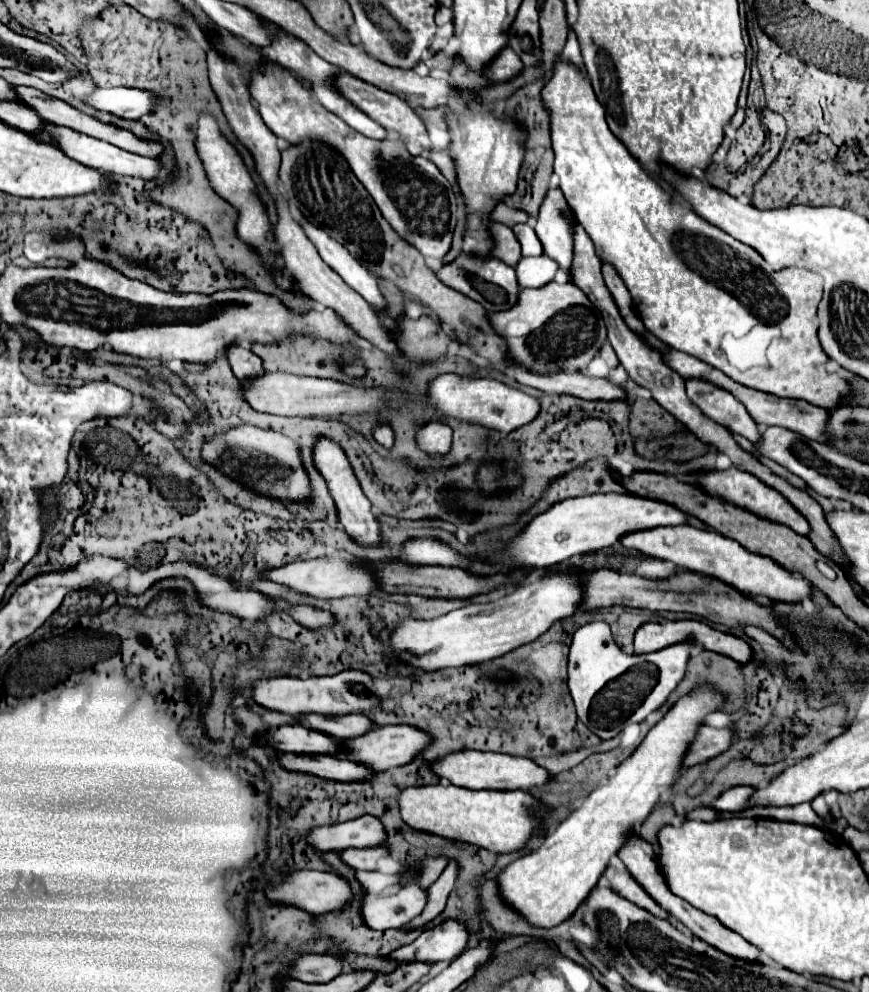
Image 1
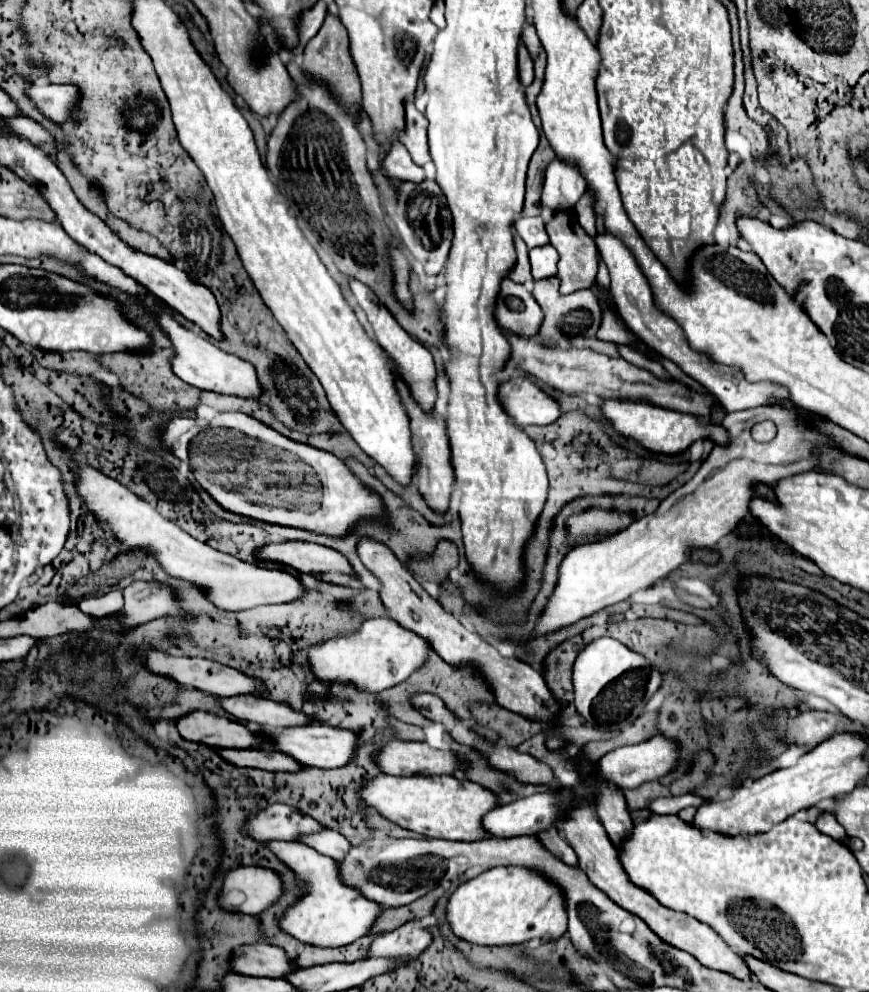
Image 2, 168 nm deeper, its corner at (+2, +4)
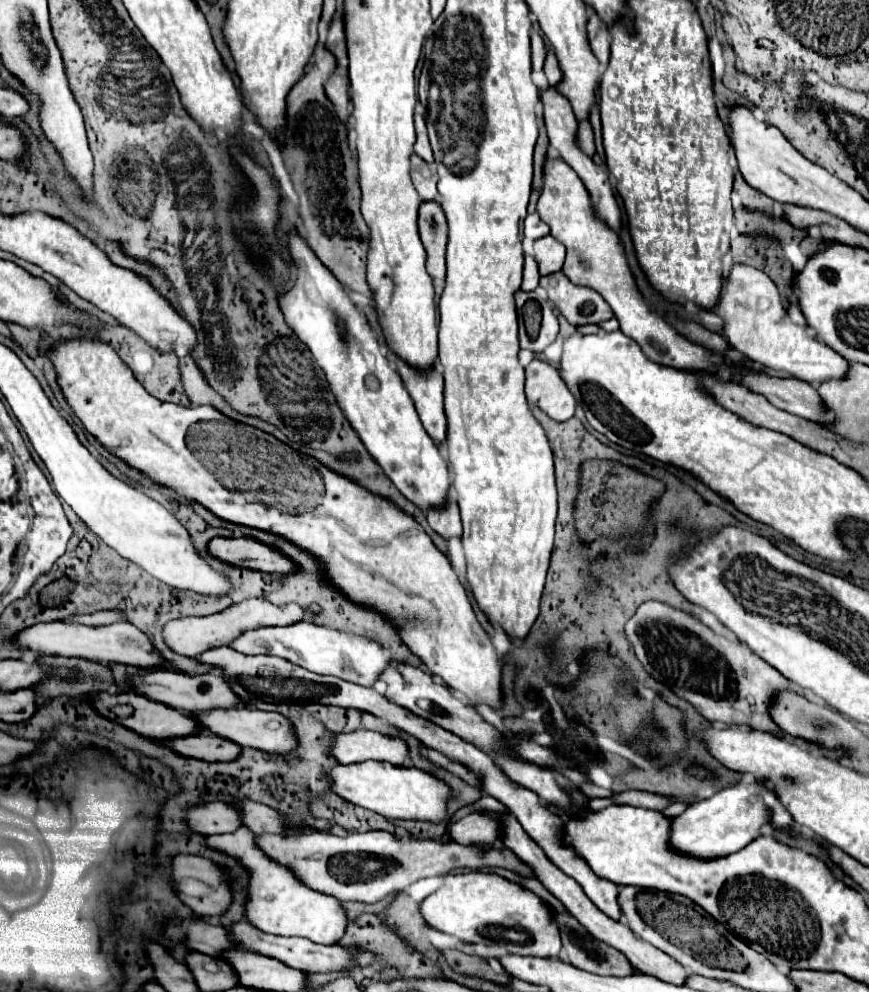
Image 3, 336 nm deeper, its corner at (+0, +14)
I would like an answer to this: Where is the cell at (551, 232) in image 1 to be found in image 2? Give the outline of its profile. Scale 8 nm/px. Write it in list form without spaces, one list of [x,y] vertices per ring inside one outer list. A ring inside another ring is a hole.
[[[552,159],[546,169],[546,181],[542,191],[542,207],[546,209],[572,209],[576,201],[586,193],[586,179],[578,175],[578,167]]]

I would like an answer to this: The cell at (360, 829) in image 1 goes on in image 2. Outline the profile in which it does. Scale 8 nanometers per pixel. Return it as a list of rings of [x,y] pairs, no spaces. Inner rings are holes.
[[[280,803],[256,811],[246,821],[246,827],[242,827],[242,831],[256,841],[268,841],[268,839],[290,841],[300,833],[316,833],[322,829],[324,827],[312,817]]]

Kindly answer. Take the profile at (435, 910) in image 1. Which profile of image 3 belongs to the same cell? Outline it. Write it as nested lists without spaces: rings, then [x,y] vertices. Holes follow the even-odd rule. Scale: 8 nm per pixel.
[[[234,923],[230,927],[232,931],[232,937],[236,937],[236,941],[242,941],[246,951],[254,951],[254,953],[260,953],[260,955],[266,955],[266,957],[274,957],[274,959],[280,959],[282,963],[294,967],[294,969],[302,969],[302,971],[320,971],[320,973],[328,973],[328,971],[346,971],[352,967],[358,965],[358,967],[368,967],[372,965],[372,961],[378,957],[376,953],[368,951],[366,947],[362,947],[362,951],[358,947],[340,947],[340,945],[316,945],[316,943],[310,943],[308,939],[300,939],[300,937],[276,937],[276,935],[266,935],[266,933],[260,933],[260,929],[252,927],[252,925],[246,925],[246,923]]]

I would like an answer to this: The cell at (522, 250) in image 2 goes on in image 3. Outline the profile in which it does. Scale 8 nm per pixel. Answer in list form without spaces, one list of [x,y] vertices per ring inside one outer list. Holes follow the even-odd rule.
[[[526,253],[526,257],[524,257],[524,281],[522,281],[522,289],[524,291],[534,291],[538,287],[538,279],[540,279],[538,265],[536,265],[534,257]]]

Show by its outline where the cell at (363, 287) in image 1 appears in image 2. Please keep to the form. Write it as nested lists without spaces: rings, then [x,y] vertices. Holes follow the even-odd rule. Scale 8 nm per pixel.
[[[350,279],[350,289],[356,297],[356,303],[364,309],[372,329],[374,329],[374,337],[376,341],[380,343],[380,347],[388,353],[388,357],[394,361],[394,367],[396,367],[396,373],[398,377],[406,383],[406,387],[410,387],[410,395],[412,399],[424,409],[424,411],[434,411],[434,405],[436,405],[436,399],[438,399],[438,391],[436,391],[436,369],[434,369],[434,361],[432,361],[432,355],[426,347],[422,347],[418,341],[414,341],[390,315],[390,311],[386,311],[386,307],[382,307],[376,299],[376,295],[364,285],[364,283],[358,283],[354,279]]]

